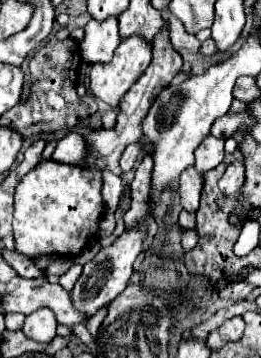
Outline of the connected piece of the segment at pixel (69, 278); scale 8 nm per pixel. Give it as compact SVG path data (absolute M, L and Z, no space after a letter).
M75 263L67 273L63 273L63 275L59 277L59 283L61 283L65 289L73 289L73 285L77 283L77 277L81 275L81 269L83 269L83 265Z

